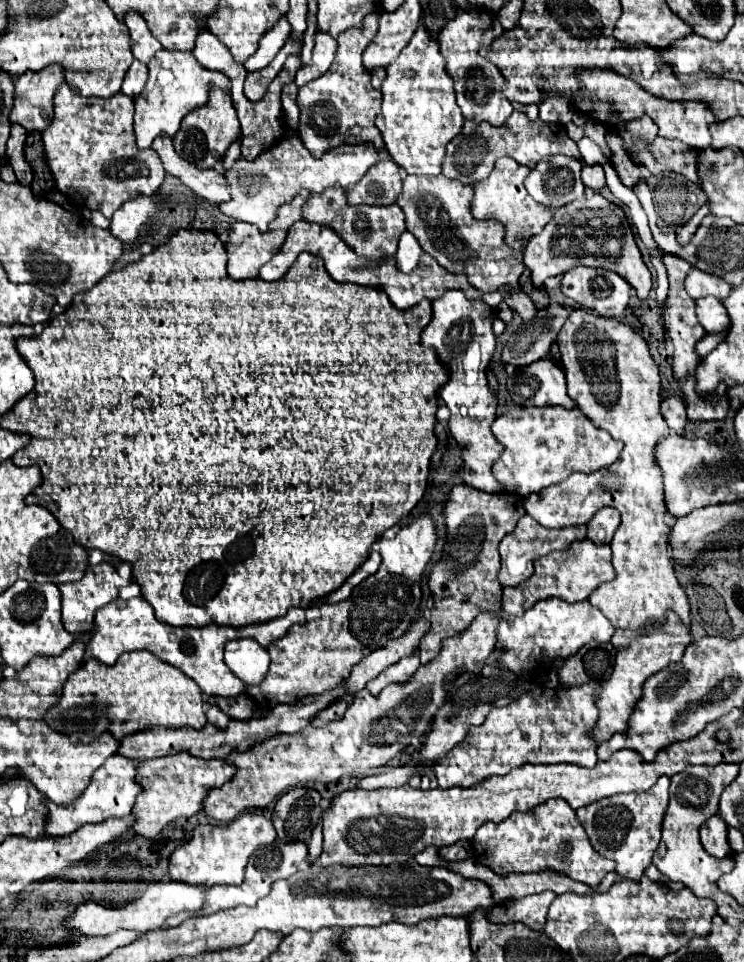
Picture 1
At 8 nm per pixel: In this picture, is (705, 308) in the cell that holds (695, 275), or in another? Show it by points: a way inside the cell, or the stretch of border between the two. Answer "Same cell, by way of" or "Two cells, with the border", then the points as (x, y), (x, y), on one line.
Two cells, with the border (695, 300), (702, 297), (712, 296), (715, 297), (715, 300), (723, 302)

